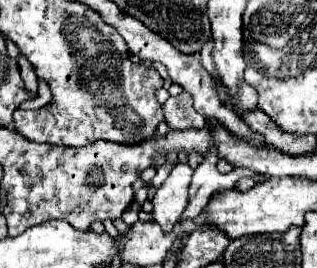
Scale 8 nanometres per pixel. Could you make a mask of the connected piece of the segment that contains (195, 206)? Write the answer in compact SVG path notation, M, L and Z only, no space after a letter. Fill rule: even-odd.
M210 150L210 154L204 154L202 164L194 170L190 182L190 200L182 212L182 220L198 218L198 214L206 208L206 202L210 202L210 194L232 190L240 178L251 177L255 183L262 182L257 178L257 172L247 168L235 167L231 172L222 174L216 170L218 160L220 158L214 154L214 150Z

